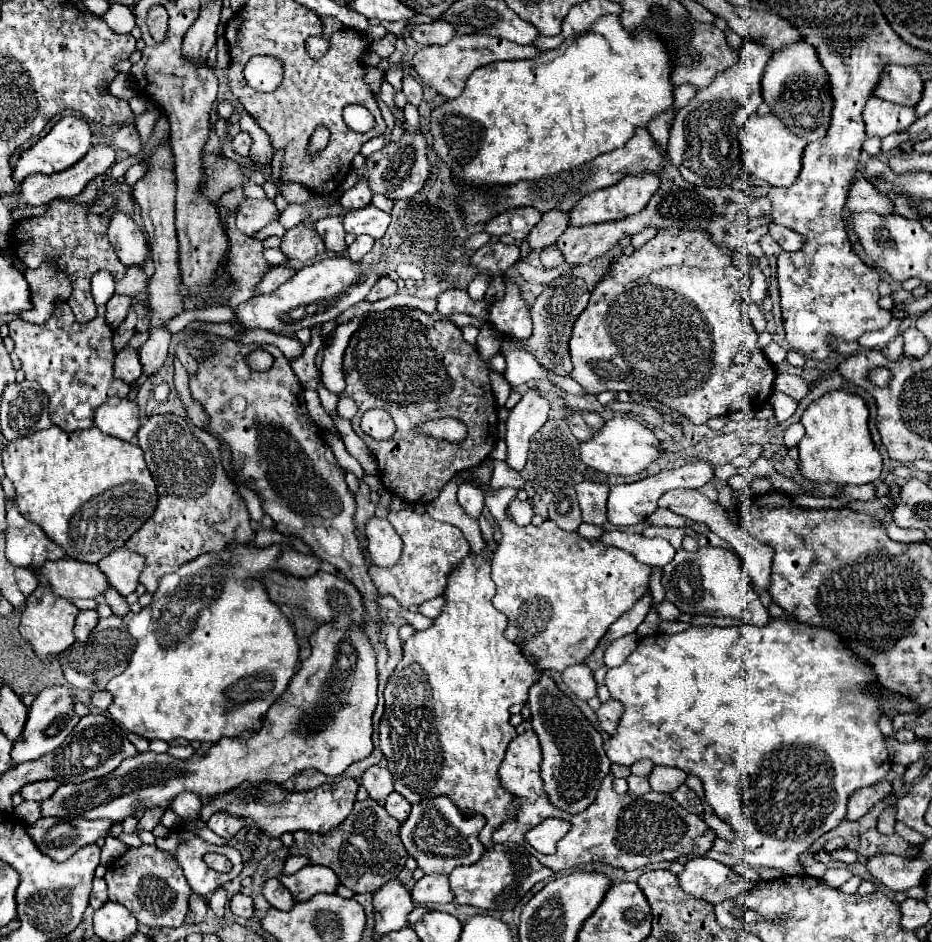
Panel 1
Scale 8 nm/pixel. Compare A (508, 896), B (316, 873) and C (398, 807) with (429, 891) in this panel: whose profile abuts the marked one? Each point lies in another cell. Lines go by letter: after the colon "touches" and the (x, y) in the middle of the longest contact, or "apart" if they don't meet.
A: touches (451, 888)
B: apart
C: apart

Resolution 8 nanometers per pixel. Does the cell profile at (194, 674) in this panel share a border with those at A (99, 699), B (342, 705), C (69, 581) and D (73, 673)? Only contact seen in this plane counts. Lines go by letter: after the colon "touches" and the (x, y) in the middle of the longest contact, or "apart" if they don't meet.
A: touches (111, 696)
B: touches (262, 718)
C: apart
D: touches (130, 656)

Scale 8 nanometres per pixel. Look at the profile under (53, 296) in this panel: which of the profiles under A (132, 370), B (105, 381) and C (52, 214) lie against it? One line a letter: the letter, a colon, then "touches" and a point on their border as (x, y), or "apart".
A: apart
B: touches (46, 320)
C: touches (62, 269)

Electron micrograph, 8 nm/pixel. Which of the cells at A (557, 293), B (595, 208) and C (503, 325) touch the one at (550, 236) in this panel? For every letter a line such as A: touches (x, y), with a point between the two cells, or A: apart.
A: apart
B: touches (568, 218)
C: apart

